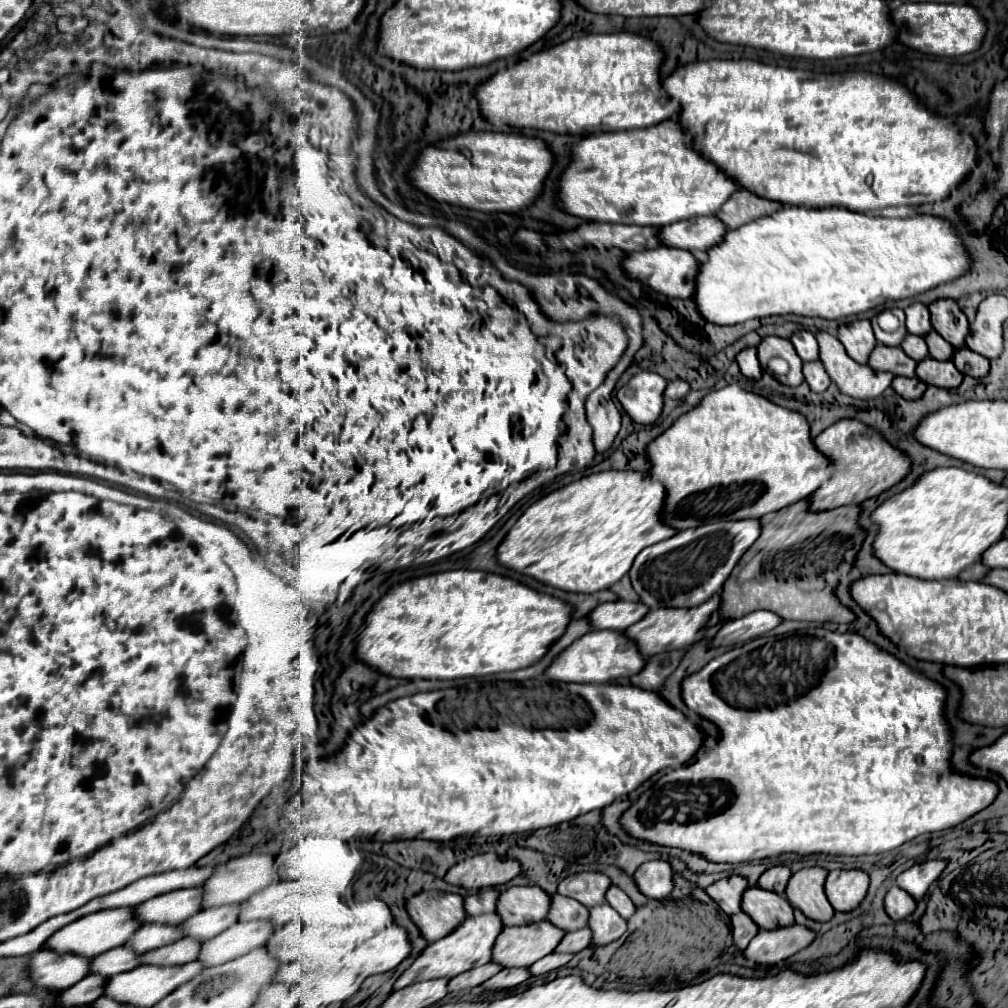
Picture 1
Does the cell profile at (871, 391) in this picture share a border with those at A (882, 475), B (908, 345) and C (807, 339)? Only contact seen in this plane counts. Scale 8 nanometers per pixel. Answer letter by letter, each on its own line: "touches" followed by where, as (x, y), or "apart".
A: apart
B: apart
C: touches (817, 346)

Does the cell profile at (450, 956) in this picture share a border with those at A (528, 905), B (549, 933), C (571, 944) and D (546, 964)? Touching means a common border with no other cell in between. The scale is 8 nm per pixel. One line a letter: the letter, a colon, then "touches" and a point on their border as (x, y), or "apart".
A: touches (500, 918)
B: touches (493, 944)
C: apart
D: apart

